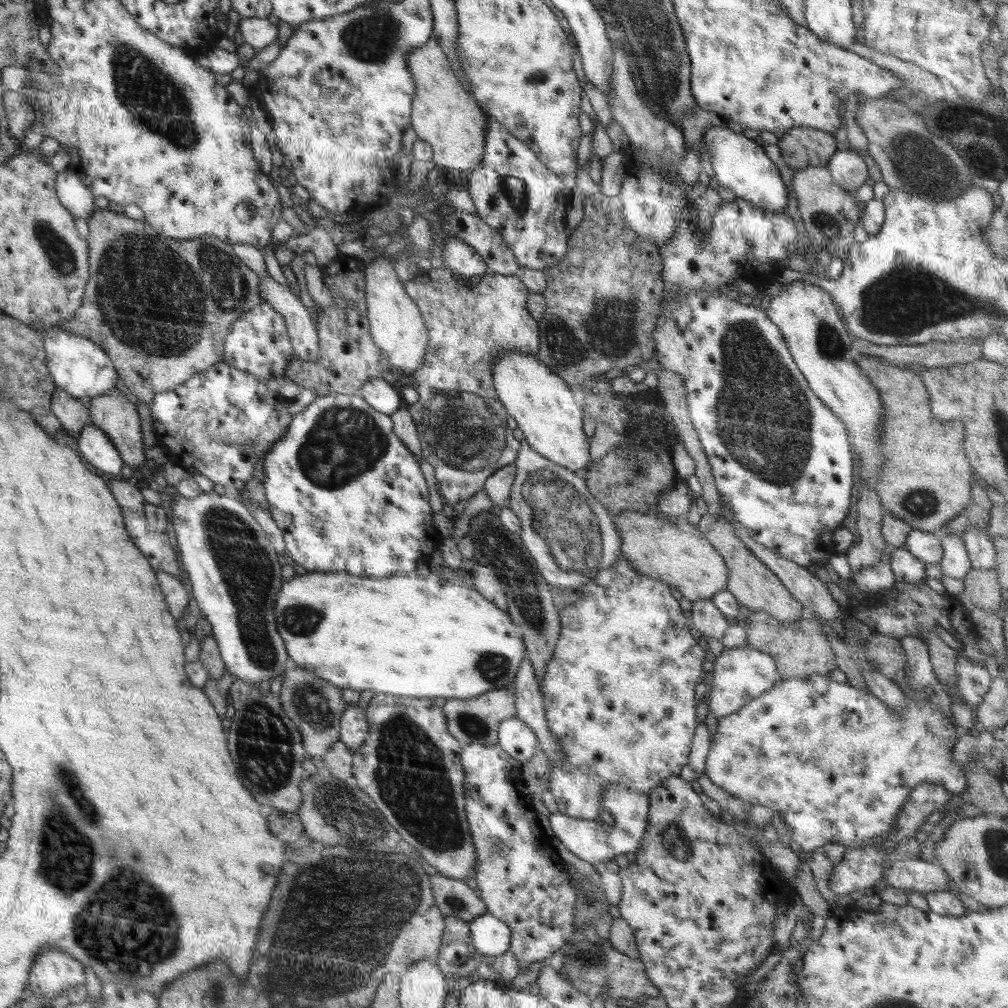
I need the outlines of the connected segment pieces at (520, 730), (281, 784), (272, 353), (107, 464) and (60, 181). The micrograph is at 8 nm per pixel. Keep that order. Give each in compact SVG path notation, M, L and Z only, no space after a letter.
M517 717L500 723L497 733L497 743L510 757L521 763L530 760L538 750L539 743L535 732Z
M236 679L230 686L229 702L236 713L228 729L228 750L242 784L267 814L296 813L302 804L300 783L308 776L302 768L307 754L298 727L284 713L281 698L271 691L260 691L258 683Z
M261 299L250 311L242 313L230 325L230 331L224 337L223 360L232 368L242 370L244 374L251 374L256 380L284 378L286 367L294 356L295 352L286 330L286 321L282 314L271 308L267 300Z
M87 423L77 439L78 450L90 466L100 473L118 476L123 466L122 458L104 430Z
M69 170L57 174L55 192L59 202L76 218L86 220L97 210L92 192L75 173Z

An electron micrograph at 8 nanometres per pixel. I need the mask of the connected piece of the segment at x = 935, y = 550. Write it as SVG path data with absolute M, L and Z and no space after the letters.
M911 529L903 546L925 564L938 564L943 558L941 542L939 533Z

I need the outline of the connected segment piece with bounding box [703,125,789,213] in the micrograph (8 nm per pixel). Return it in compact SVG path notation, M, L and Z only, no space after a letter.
M726 125L706 128L703 137L711 154L714 176L722 190L733 193L758 209L772 213L784 212L789 200L788 188L782 181L777 166L766 155L762 146Z

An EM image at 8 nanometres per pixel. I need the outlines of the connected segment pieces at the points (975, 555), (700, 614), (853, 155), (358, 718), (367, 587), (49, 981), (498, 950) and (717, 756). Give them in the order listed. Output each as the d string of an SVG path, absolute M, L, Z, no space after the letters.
M976 526L966 527L962 537L971 568L990 569L997 567L995 546L985 530Z
M711 599L692 603L692 629L698 636L712 636L721 640L729 627L726 617Z
M837 150L826 167L834 183L855 196L858 188L869 177L865 158L858 155L856 150Z
M351 705L342 714L338 738L356 753L362 743L366 741L366 735L368 735L368 724L364 709Z
M347 571L306 572L296 574L288 581L283 581L274 604L274 622L276 629L284 640L285 650L299 668L314 672L315 676L343 688L354 688L360 691L373 691L385 695L408 696L414 698L469 700L484 692L498 689L515 689L515 679L527 654L522 634L512 622L508 612L498 608L482 596L474 587L468 588L457 577L445 579L441 575L418 575L417 572L398 573L389 577L359 577Z
M44 948L34 960L29 976L29 988L38 998L54 999L72 988L86 984L84 965L62 948Z
M486 912L468 924L472 944L481 955L500 958L509 950L511 930L502 920Z
M811 675L806 678L789 679L788 681L779 680L771 687L770 691L762 693L738 712L724 716L719 720L706 759L705 775L716 786L732 794L735 798L750 802L752 805L768 806L773 812L782 814L792 840L798 842L797 850L820 850L825 844L835 841L842 844L846 849L864 847L870 841L884 841L890 835L890 831L894 831L896 817L902 811L902 805L906 803L912 788L915 788L918 784L935 782L944 786L951 794L955 793L956 795L962 795L967 788L967 779L963 769L954 762L954 756L952 755L952 749L954 749L961 731L956 729L956 726L950 725L948 720L943 718L945 715L930 706L929 698L926 698L925 701L923 699L915 701L910 699L906 693L904 693L904 697L906 697L907 708L902 713L892 713L884 704L881 704L881 700L878 700L872 692L857 690L848 683L839 684L826 675Z

